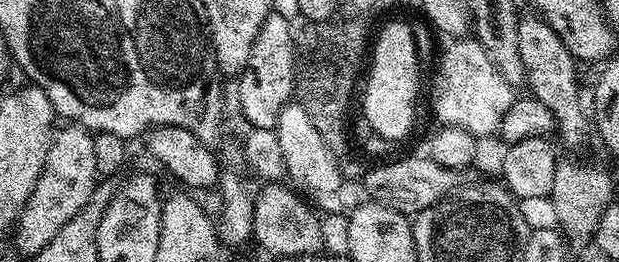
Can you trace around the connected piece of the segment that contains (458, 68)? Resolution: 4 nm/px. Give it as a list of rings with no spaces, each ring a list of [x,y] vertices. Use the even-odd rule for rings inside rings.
[[[457,38],[441,56],[441,89],[433,112],[442,125],[462,128],[478,138],[484,138],[498,131],[503,114],[512,106],[515,89],[499,74],[491,62],[487,50],[476,38]]]

